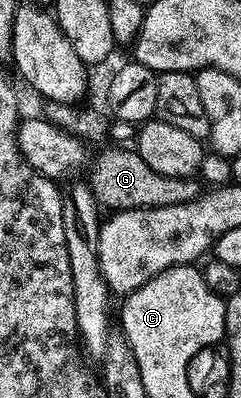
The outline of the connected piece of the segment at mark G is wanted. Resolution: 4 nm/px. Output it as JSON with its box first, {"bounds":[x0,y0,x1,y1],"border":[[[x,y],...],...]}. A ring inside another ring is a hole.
{"bounds":[87,147,203,210],"border":[[[102,147],[97,157],[88,165],[89,177],[87,183],[93,191],[102,209],[120,210],[122,208],[158,208],[173,206],[179,202],[189,202],[201,195],[203,188],[196,179],[171,178],[167,174],[159,174],[159,170],[151,170],[143,158],[132,147],[107,148]]]}

